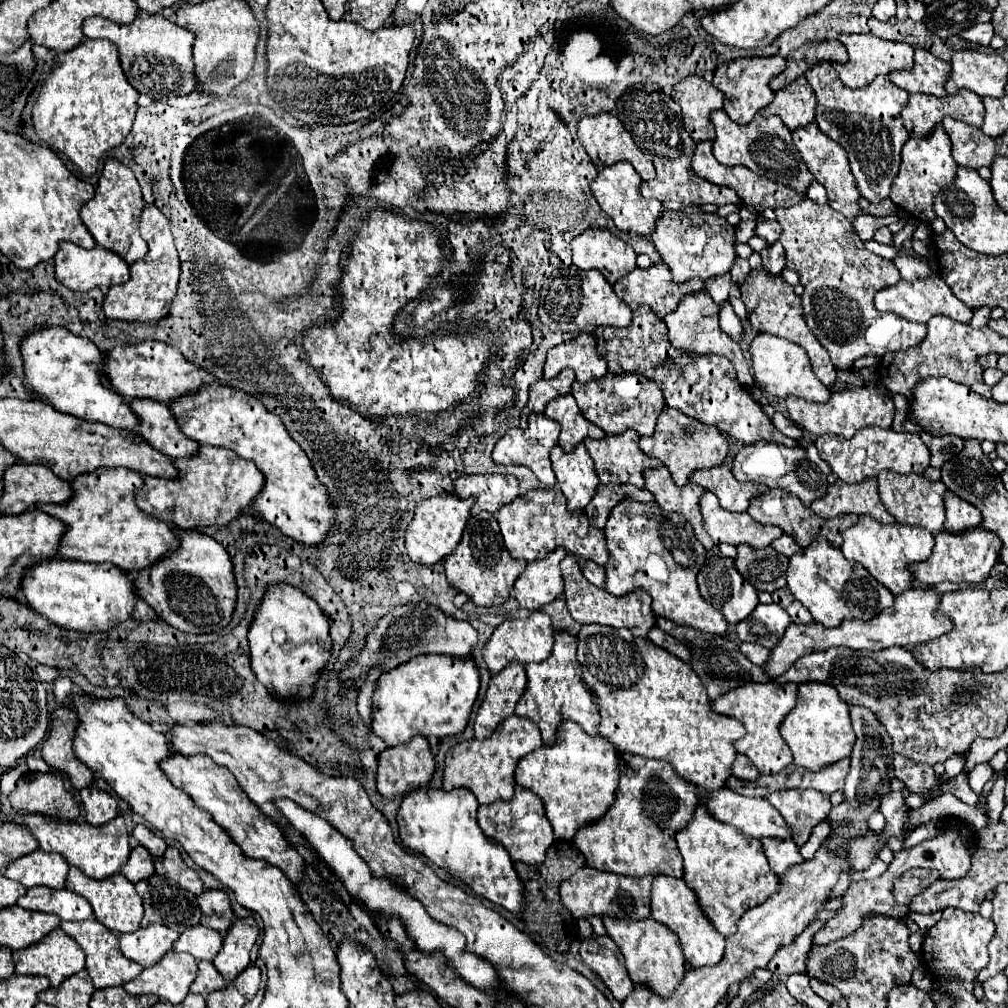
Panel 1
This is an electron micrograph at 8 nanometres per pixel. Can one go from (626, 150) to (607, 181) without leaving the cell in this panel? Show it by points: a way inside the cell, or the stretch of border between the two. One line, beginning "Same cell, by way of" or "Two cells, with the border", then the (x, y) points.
Two cells, with the border (599, 169), (626, 161), (633, 165), (635, 171), (641, 176), (642, 182)

